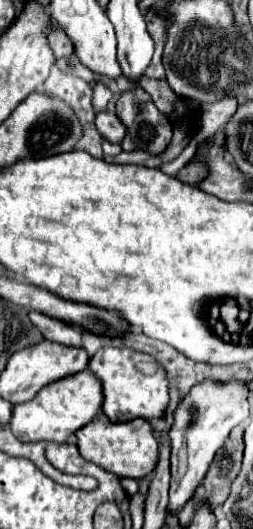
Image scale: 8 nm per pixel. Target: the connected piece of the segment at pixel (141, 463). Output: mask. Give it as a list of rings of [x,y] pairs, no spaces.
[[[97,417],[95,421],[81,427],[77,433],[77,447],[87,461],[115,473],[117,477],[141,479],[155,469],[157,463],[157,439],[153,437],[153,427],[147,419],[133,419],[125,423],[111,423],[107,417]]]

